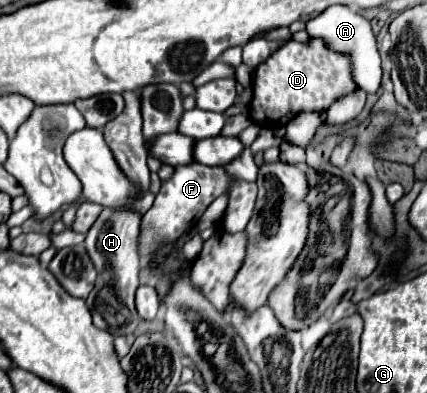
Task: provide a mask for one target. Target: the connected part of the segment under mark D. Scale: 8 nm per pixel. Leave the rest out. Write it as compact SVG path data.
M311 39L311 43L289 41L275 51L265 63L255 69L253 75L253 101L251 119L263 127L277 127L291 121L301 111L329 109L335 99L353 91L351 63L347 57L331 53L323 41Z

